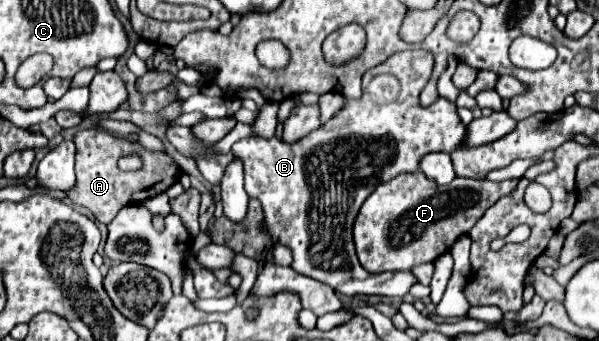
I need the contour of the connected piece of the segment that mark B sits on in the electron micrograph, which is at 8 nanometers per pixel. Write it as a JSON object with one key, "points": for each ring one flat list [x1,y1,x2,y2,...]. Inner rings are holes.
{"points":[[427,50,397,52,381,66,375,66,373,70,365,72,361,102,345,100,343,108,329,122,325,122,305,138,289,144,277,136,273,138,247,136,233,146,231,152,237,154,245,164,245,190,251,198,261,200,265,222,269,224,273,242,285,244,287,248,291,248,293,252,291,268,295,272,315,278,345,296,377,294,377,296,389,296,389,298,391,296,403,298,409,294,409,288,417,284,417,278,409,270,381,272,381,274,365,272,355,256,351,224,363,200,373,192,375,184,379,184,381,180,391,180,401,172,415,172,419,168,421,156,425,156,427,152,453,152,465,144,467,126,451,126,451,122,461,122,455,102,449,102,439,96,427,108,421,108,419,104,421,90,431,76,431,68,433,68,433,56],[371,82,399,82,401,90,397,92,397,96,391,96,391,98,385,96,381,100,381,94,373,96,367,92,367,86]]}

